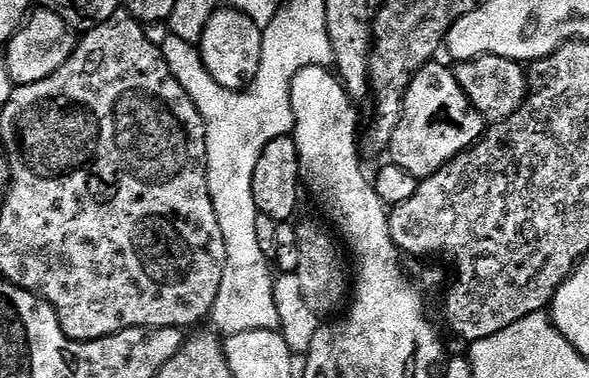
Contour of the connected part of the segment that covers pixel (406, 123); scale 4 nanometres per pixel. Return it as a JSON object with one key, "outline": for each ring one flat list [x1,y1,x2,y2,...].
{"outline":[[439,61,425,63,412,77,404,97,404,113,388,148,389,162,408,169,419,181,432,177,450,159,468,150,488,130,486,118,468,101,456,81,453,70]]}

